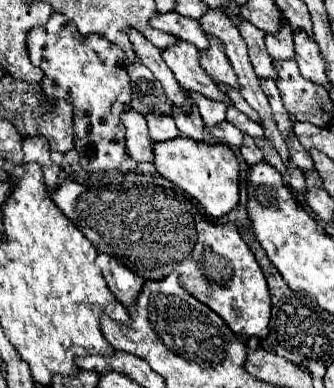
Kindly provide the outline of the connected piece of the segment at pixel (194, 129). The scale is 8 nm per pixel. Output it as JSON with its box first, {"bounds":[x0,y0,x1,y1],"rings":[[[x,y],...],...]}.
{"bounds":[173,104,205,142],"rings":[[[193,104],[189,114],[185,114],[185,112],[181,112],[181,108],[173,106],[173,120],[175,120],[175,124],[177,124],[177,128],[181,130],[183,136],[187,136],[191,140],[197,140],[197,142],[203,142],[203,138],[205,138],[205,134],[203,134],[205,124],[199,118],[199,110],[195,108],[195,104]]]}

